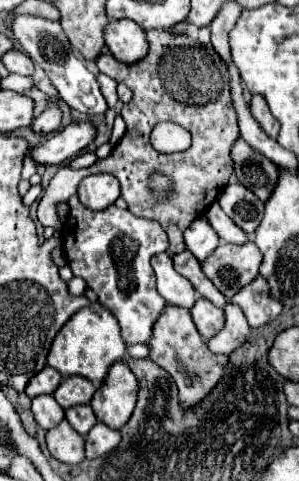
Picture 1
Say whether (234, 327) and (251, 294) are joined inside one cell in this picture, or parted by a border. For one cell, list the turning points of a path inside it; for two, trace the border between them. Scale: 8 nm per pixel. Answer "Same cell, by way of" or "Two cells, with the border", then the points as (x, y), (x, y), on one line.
Two cells, with the border (230, 302), (241, 308), (252, 329)

